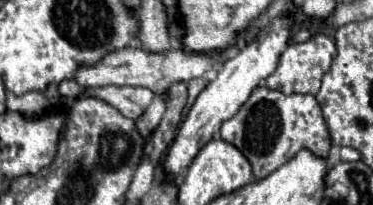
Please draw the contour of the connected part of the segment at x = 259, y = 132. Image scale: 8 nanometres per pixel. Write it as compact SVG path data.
M257 87L235 117L221 125L221 139L235 145L251 163L253 177L263 179L287 159L291 159L299 149L311 149L315 155L327 157L331 149L329 129L323 121L319 103L313 95L283 95L281 91L271 91L267 87Z

